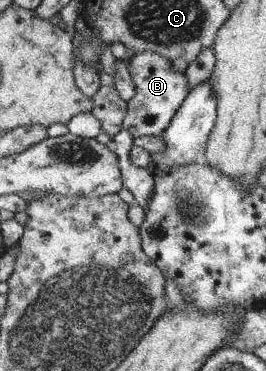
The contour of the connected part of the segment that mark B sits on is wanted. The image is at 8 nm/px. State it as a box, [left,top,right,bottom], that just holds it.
[122,51,189,138]

